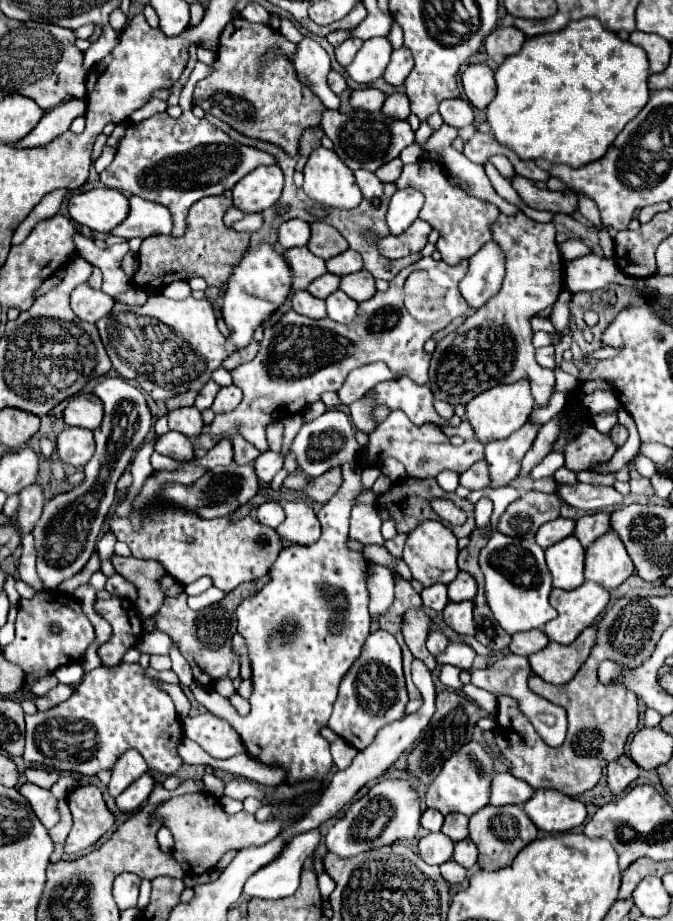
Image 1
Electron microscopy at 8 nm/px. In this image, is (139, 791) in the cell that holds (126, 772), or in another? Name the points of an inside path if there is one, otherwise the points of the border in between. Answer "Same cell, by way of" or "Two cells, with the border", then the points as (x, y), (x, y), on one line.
Two cells, with the border (114, 798), (119, 797), (129, 785), (133, 784), (133, 781), (140, 779), (142, 774), (148, 772)

